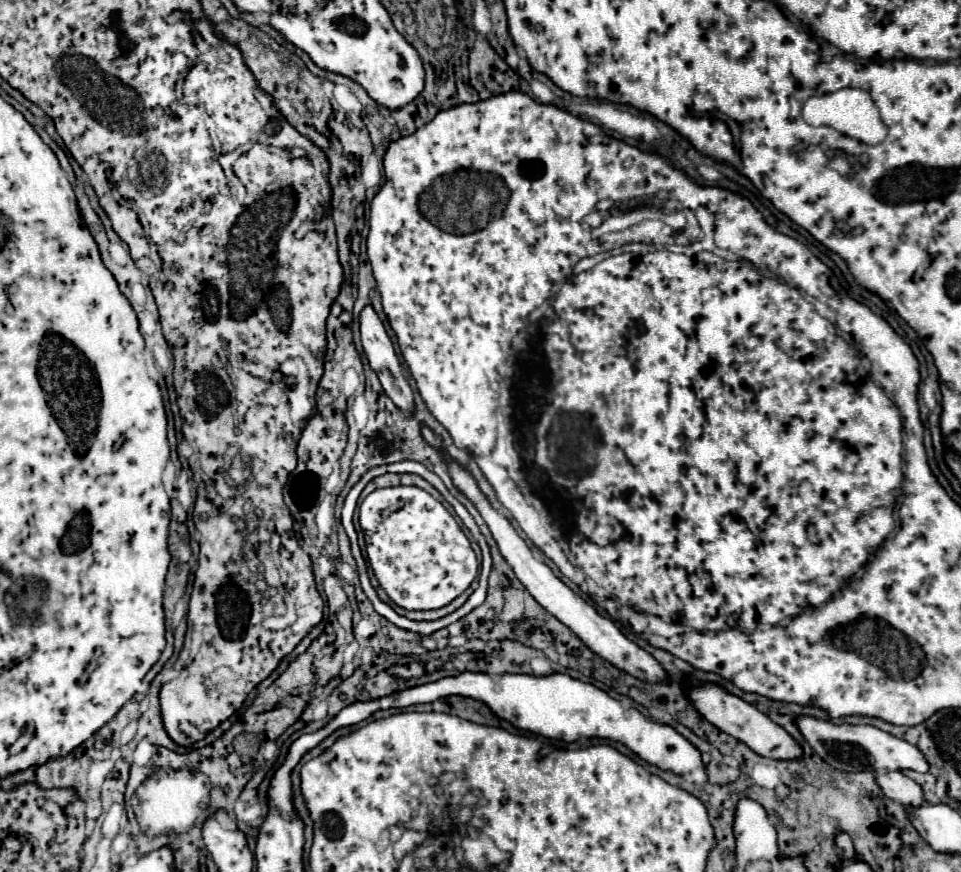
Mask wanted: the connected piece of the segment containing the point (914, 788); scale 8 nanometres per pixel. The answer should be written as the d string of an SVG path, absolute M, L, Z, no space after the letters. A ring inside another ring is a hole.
M884 771L876 775L878 787L884 791L886 797L900 801L902 805L918 807L918 803L924 801L922 789L918 787L916 781L906 777L902 771Z

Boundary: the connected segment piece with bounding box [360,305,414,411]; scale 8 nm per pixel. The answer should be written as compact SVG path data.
M366 305L360 313L362 347L370 367L376 371L384 393L404 411L414 411L412 389L404 379L400 361L394 351L394 343L386 333L386 327L372 305Z

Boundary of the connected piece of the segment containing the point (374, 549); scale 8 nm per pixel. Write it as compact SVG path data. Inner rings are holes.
M420 487L372 491L360 505L360 527L380 587L402 609L440 609L466 591L478 575L478 559L468 537L446 507Z

